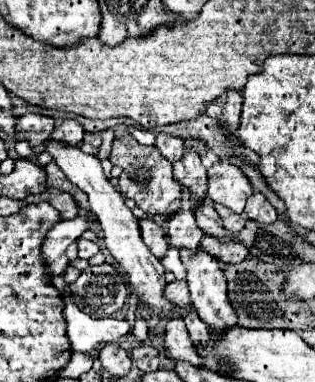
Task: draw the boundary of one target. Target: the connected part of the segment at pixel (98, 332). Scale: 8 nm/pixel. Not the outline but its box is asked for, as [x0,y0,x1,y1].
[65,295,131,353]

